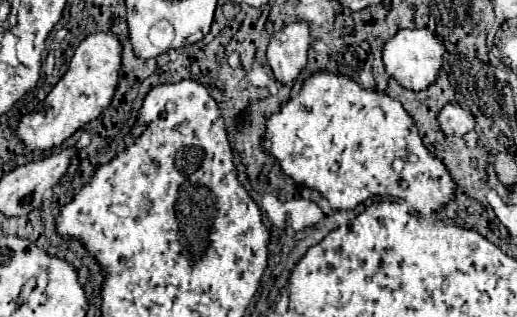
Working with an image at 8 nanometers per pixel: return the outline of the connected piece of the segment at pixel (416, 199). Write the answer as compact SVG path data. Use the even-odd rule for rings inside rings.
M316 73L312 75L298 97L282 105L282 109L268 117L264 147L276 157L286 175L290 175L296 185L320 191L332 209L354 209L358 203L374 195L390 195L408 201L422 215L438 211L444 203L454 197L454 181L446 171L444 163L438 161L424 149L414 119L404 111L402 103L378 91L364 91L358 83L336 73ZM400 159L402 169L394 169L394 161Z

